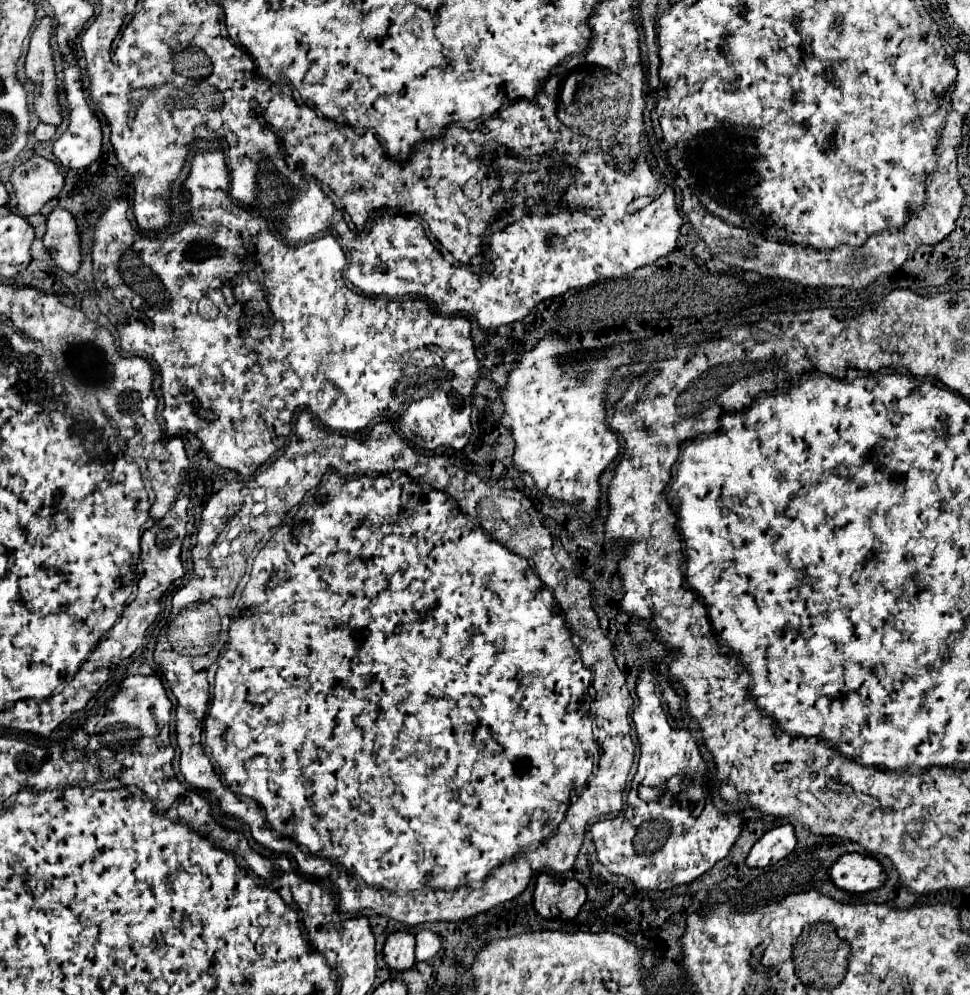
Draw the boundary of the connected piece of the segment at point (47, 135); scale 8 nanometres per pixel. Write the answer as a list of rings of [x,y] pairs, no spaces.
[[[38,124],[36,130],[32,132],[32,136],[34,136],[36,140],[40,140],[40,142],[52,140],[52,138],[56,136],[56,126],[50,126],[50,124]]]

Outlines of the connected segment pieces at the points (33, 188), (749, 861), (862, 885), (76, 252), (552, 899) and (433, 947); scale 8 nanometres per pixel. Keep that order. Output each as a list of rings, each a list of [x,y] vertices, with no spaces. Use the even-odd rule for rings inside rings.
[[[34,156],[26,164],[20,164],[10,174],[10,184],[16,192],[18,212],[28,218],[36,214],[48,200],[56,198],[64,186],[64,176],[58,172],[52,160]]]
[[[782,824],[776,826],[772,830],[768,830],[750,850],[748,858],[746,858],[746,866],[750,868],[762,868],[762,866],[770,866],[776,864],[778,860],[786,858],[796,846],[796,836],[794,836],[794,828],[790,824]]]
[[[844,854],[830,868],[828,876],[832,884],[846,892],[868,892],[880,888],[886,874],[882,866],[864,854]]]
[[[54,208],[46,218],[44,246],[50,252],[58,268],[66,272],[76,272],[80,266],[80,238],[76,222],[68,210]]]
[[[540,874],[534,888],[534,910],[544,916],[552,918],[550,908],[556,906],[560,910],[560,918],[572,920],[582,904],[586,902],[586,890],[576,880],[558,880],[548,874]]]
[[[420,930],[416,934],[416,948],[414,948],[416,962],[432,958],[438,950],[440,950],[440,936],[438,934],[428,932],[428,930]]]

